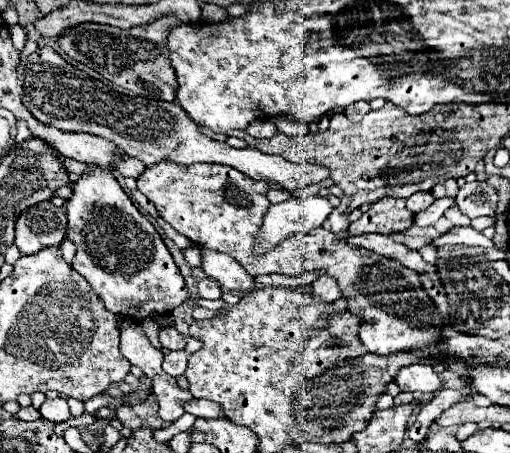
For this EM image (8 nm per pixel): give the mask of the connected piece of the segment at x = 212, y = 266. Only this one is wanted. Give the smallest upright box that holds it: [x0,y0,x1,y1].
[192,244,254,292]

